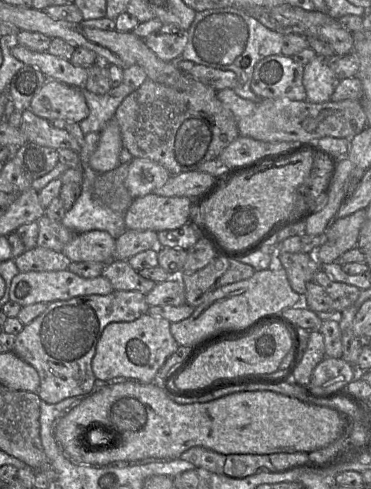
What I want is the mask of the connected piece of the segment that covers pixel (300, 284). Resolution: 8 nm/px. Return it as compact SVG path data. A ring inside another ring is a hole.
M284 252L279 253L279 261L286 271L292 290L300 296L304 296L306 284L313 280L315 273L320 268L315 255Z

